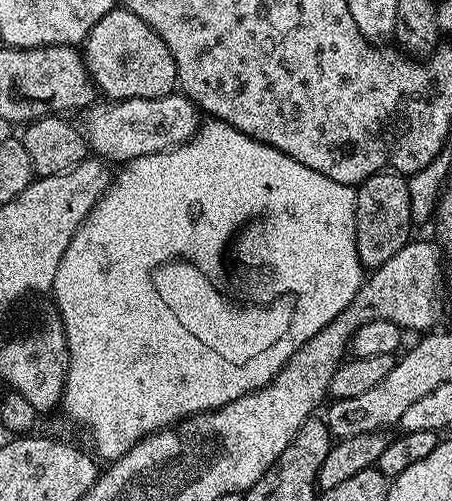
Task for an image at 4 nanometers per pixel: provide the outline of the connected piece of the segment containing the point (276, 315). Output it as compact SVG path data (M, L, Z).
M210 118L202 122L197 134L182 147L133 159L118 171L121 172L118 175L116 172L105 195L79 225L71 245L67 245L51 288L51 299L61 315L69 350L65 391L59 407L71 422L78 423L89 434L92 450L105 461L123 457L141 439L164 431L190 415L213 411L266 387L283 369L292 352L311 341L319 329L335 321L335 317L351 305L363 282L357 252L357 187L331 181L331 177L307 169L307 165L287 157L287 153L253 139L230 123Z

